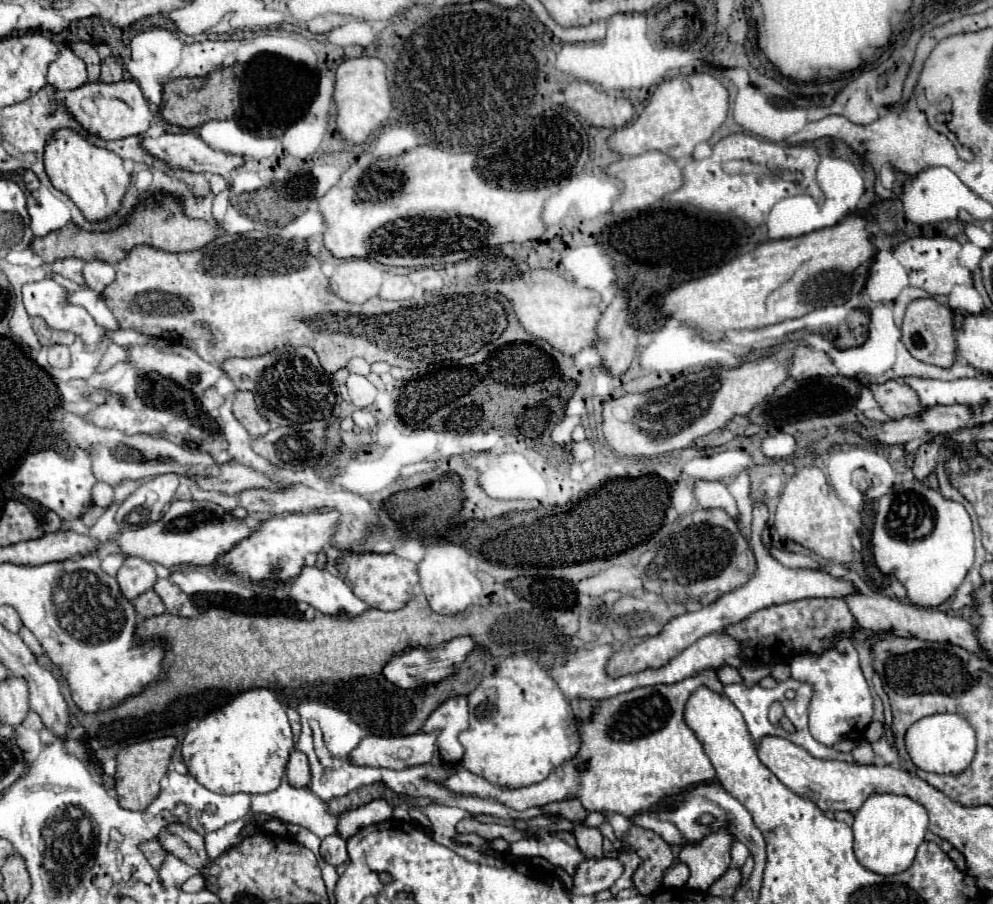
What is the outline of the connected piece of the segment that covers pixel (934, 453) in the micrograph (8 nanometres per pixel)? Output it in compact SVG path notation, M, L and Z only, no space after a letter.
M924 443L924 445L918 449L916 459L914 459L914 467L912 467L914 477L916 477L918 481L926 479L926 477L934 471L934 467L936 467L936 463L938 463L938 453L940 453L938 443Z

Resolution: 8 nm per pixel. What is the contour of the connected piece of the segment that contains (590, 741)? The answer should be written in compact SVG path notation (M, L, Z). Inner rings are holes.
M702 669L696 675L672 685L638 687L610 697L608 701L600 701L592 721L580 723L580 753L572 761L560 765L542 783L506 791L458 767L448 779L448 789L454 793L492 797L516 811L544 807L566 797L578 797L588 813L604 811L632 817L634 813L648 811L660 799L680 793L696 783L710 783L716 777L716 771L700 741L688 729L682 717L684 705L698 685L708 685L718 693L722 693L724 687L718 679L718 669ZM580 763L588 763L588 767L580 771Z

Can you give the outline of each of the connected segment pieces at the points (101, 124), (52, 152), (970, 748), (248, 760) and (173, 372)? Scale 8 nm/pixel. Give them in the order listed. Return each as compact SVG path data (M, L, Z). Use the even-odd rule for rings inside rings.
M124 79L118 83L86 83L80 89L64 93L62 99L68 113L92 135L100 139L124 139L130 135L142 135L148 131L152 121L152 111L144 99L136 81Z
M64 129L64 133L56 133L56 137L52 137L44 153L44 165L52 185L68 195L90 223L116 215L130 187L130 175L126 173L122 159L108 149L98 149L96 145L88 143L82 135L72 133L72 129Z
M954 713L930 715L916 721L906 731L906 749L914 765L920 767L922 771L944 773L944 775L962 773L970 765L976 753L976 735L974 729L968 725L968 721L964 721L960 715Z
M254 689L240 693L222 709L206 715L194 731L188 731L188 735L182 741L182 757L190 769L190 775L196 777L206 789L226 795L232 793L254 795L254 793L274 791L284 777L284 765L292 749L294 749L294 741L292 741L286 709L276 697L276 693L272 693L270 689Z
M130 345L128 347L128 361L130 365L140 373L140 375L150 375L150 373L160 373L166 379L176 381L178 385L182 385L184 389L192 391L194 395L204 393L208 387L212 387L218 377L224 375L224 371L218 365L206 363L204 359L200 359L192 349L184 347L184 345L174 345L174 347L154 347L154 345Z

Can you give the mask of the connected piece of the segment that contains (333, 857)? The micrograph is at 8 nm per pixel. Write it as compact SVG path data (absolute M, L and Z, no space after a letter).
M328 835L326 839L322 839L320 845L320 855L334 867L342 865L348 859L348 851L346 851L346 841L340 835Z

